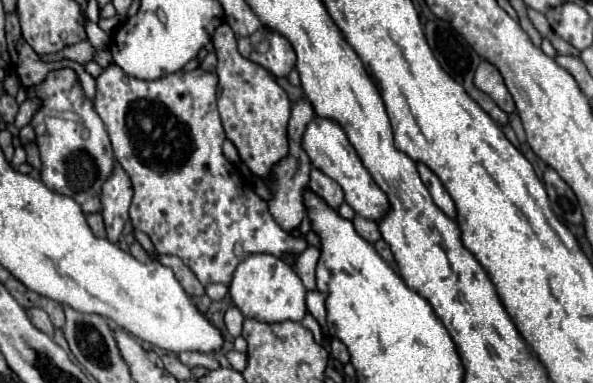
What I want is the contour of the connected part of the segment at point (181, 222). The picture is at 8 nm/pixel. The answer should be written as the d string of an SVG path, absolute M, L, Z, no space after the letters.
M112 64L96 78L96 84L96 112L108 130L116 160L134 184L130 222L134 228L150 234L148 238L158 254L174 254L184 260L184 264L204 286L214 282L228 286L236 266L254 252L288 258L306 250L308 244L304 238L292 236L274 222L266 200L254 192L254 184L250 190L250 200L246 200L246 184L242 184L238 168L224 158L222 142L226 136L216 110L218 78L214 72L196 68L192 72L174 72L162 76L160 80L138 82L136 78L128 78L120 66Z

